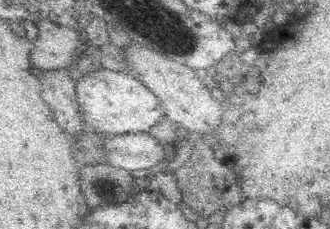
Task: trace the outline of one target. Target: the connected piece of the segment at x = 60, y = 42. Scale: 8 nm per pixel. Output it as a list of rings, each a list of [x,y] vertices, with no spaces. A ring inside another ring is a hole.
[[[52,19],[40,20],[37,24],[38,38],[32,41],[30,63],[35,71],[67,68],[82,53],[80,32]]]

